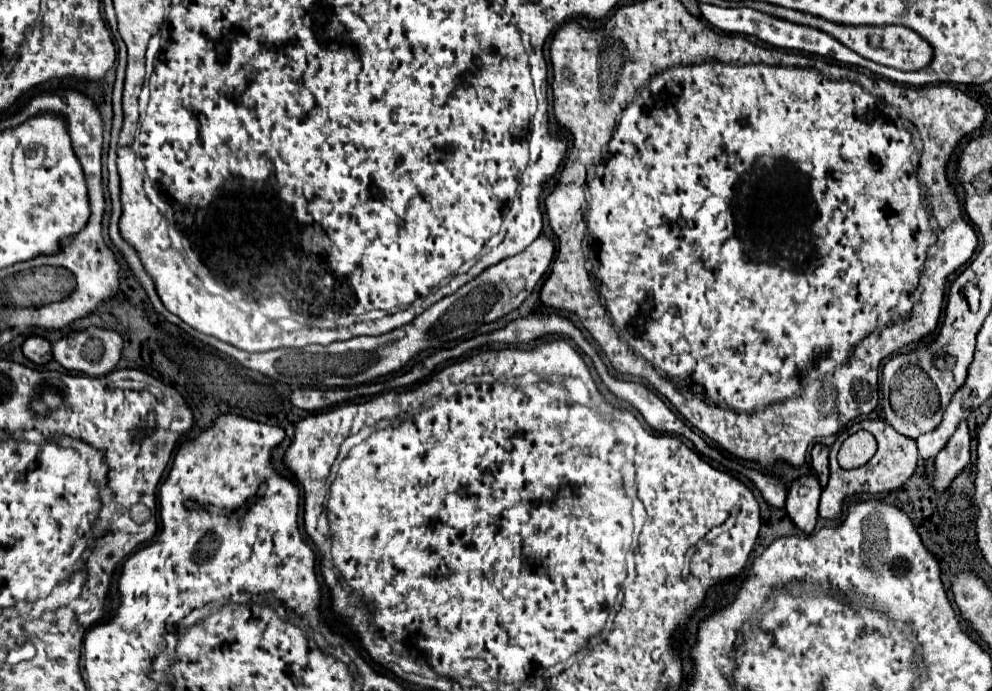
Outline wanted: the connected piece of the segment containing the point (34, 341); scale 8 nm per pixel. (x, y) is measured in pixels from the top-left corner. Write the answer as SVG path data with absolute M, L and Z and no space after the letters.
M30 335L22 343L22 353L24 353L24 357L28 357L30 361L34 361L38 365L46 365L52 359L52 345L44 337Z

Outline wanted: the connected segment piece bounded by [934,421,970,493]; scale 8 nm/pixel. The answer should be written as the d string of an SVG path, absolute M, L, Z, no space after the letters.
M960 421L958 429L946 443L946 447L936 455L936 475L934 475L934 489L942 493L952 477L960 473L960 469L966 467L970 461L970 433L968 433L968 423Z

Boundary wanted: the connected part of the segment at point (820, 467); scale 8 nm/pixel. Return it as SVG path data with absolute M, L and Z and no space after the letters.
M816 443L812 449L812 467L818 475L820 485L824 487L828 483L828 447L822 443Z

